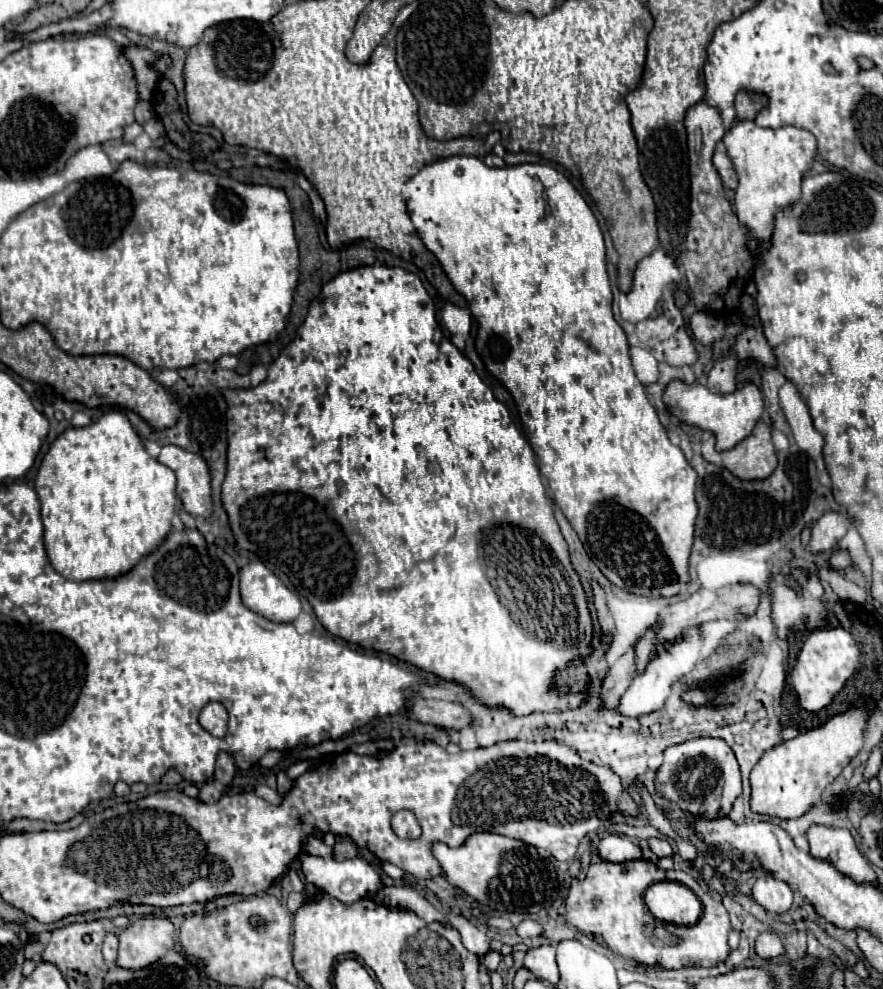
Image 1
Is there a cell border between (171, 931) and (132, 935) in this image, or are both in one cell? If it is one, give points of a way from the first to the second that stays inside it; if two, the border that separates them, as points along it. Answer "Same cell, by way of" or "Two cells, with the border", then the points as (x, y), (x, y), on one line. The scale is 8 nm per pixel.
Same cell, by way of (151, 936)

